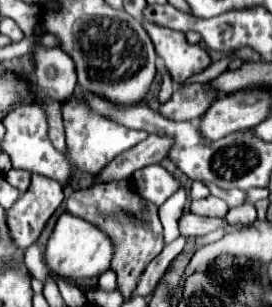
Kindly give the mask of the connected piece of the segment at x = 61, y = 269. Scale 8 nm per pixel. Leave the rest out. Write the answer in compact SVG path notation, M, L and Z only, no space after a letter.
M64 212L56 226L52 236L48 238L46 244L46 252L44 252L44 262L48 266L48 270L56 276L64 276L64 280L78 280L84 276L96 276L106 272L106 268L110 268L110 260L112 260L112 242L108 240L106 234L102 234L96 226L92 226L90 222Z

